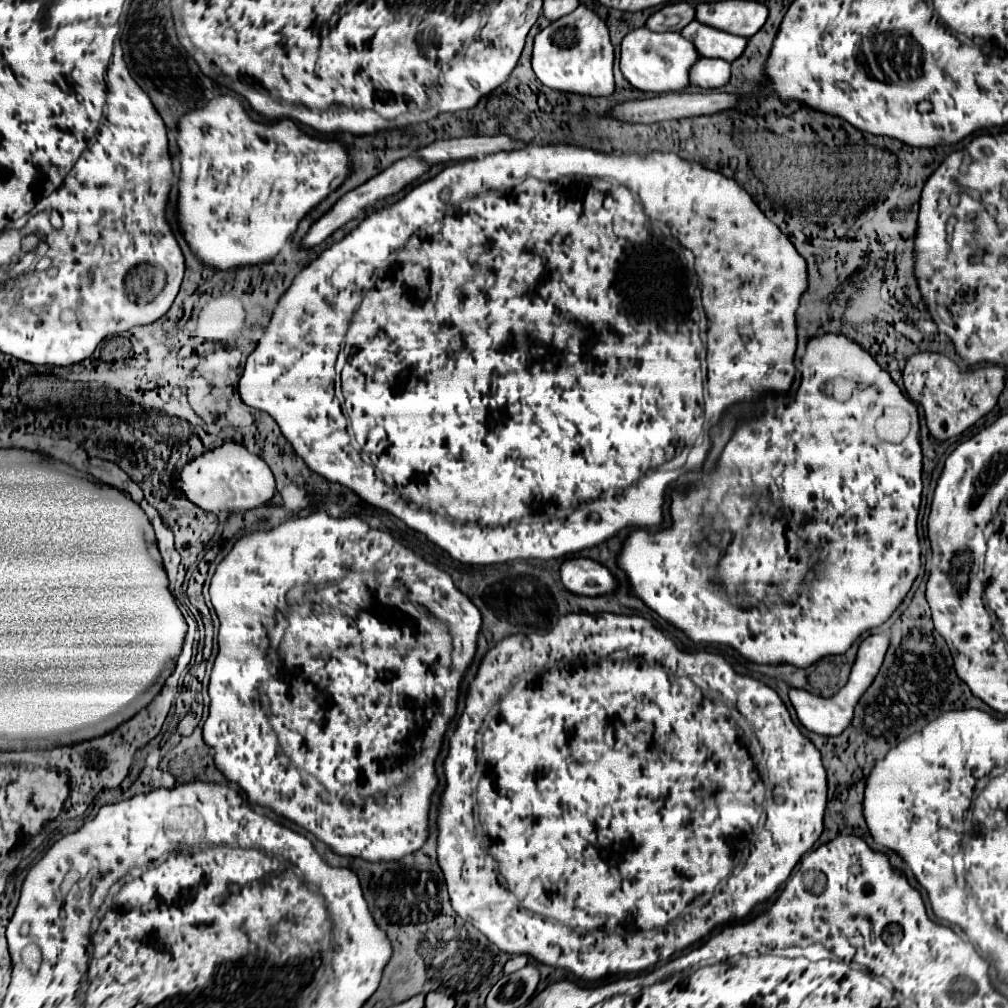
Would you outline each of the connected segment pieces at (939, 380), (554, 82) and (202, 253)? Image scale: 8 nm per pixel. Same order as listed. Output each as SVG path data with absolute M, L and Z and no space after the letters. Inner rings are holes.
M929 351L911 355L903 369L903 385L907 389L909 399L923 407L931 435L941 441L963 433L977 419L989 413L995 407L997 397L1003 389L1003 379L1005 373L1001 367L989 365L989 367L959 371L959 367L945 355Z
M579 5L573 13L545 27L535 37L533 45L533 71L543 85L587 97L605 97L613 93L613 59L607 25L585 5Z
M229 95L217 97L203 109L181 117L177 141L181 149L179 225L197 257L201 257L205 265L223 271L271 261L307 211L335 191L351 169L343 145L317 141L289 119L281 119L273 125L257 123L245 113L243 105Z

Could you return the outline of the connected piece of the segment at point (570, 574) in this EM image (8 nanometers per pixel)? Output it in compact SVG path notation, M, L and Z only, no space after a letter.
M587 557L565 561L561 565L561 581L571 593L589 597L609 595L619 585L615 575L605 565Z

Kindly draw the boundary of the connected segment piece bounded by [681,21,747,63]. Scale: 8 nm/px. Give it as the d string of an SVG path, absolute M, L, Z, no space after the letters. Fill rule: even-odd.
M691 21L687 27L683 27L681 35L695 45L701 57L719 57L727 59L729 63L735 61L747 45L747 39L727 35L725 31L715 31L713 27L707 27L699 21Z

